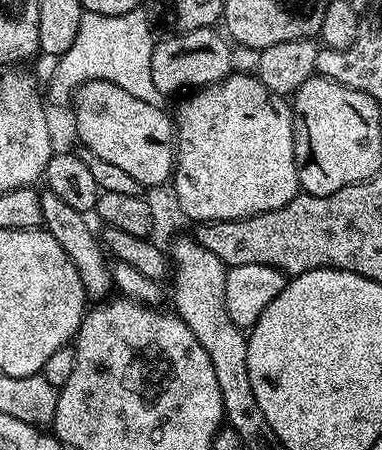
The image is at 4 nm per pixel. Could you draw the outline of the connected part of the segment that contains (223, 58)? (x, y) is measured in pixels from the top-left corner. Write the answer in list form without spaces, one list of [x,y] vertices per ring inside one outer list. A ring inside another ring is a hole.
[[[216,27],[191,28],[181,30],[178,36],[169,36],[166,40],[158,39],[153,45],[151,54],[151,78],[155,81],[155,86],[166,94],[172,92],[184,93],[186,90],[196,90],[204,88],[206,84],[215,84],[232,73],[230,58],[232,47],[228,39]]]

